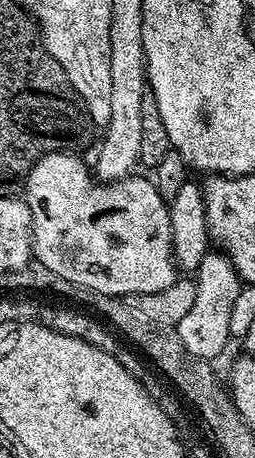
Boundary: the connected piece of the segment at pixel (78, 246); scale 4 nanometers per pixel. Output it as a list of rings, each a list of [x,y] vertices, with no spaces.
[[[71,151],[46,153],[46,155],[25,174],[25,182],[27,181],[25,200],[31,212],[31,251],[34,260],[39,261],[45,267],[49,267],[49,271],[53,271],[53,275],[61,275],[61,279],[73,283],[78,288],[92,289],[98,293],[104,293],[110,297],[118,297],[120,299],[127,299],[132,295],[138,295],[140,293],[161,291],[165,287],[172,285],[177,279],[177,266],[171,251],[171,211],[168,202],[161,199],[159,189],[155,186],[154,180],[147,178],[146,181],[143,177],[128,175],[122,177],[120,181],[97,183],[92,170],[89,168],[88,162],[86,165],[79,157],[82,156],[76,155]]]

